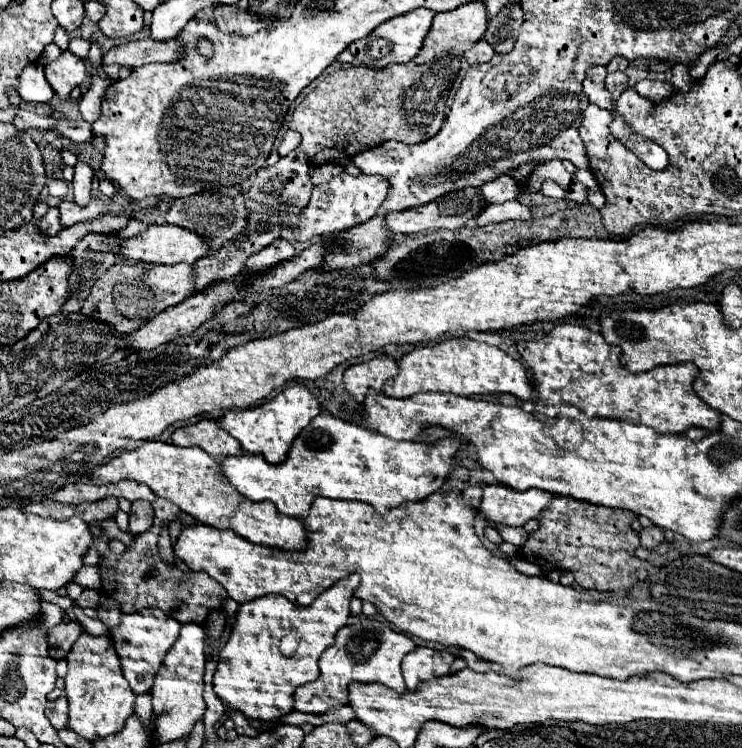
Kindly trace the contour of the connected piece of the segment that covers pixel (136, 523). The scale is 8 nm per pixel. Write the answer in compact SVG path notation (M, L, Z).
M136 501L132 503L132 511L130 511L130 535L136 537L144 531L150 529L152 525L152 503L144 503L144 501Z

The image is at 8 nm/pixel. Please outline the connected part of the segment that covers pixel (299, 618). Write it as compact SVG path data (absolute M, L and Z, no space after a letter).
M358 575L340 579L328 591L318 595L310 607L294 607L282 595L266 595L252 603L240 605L242 611L238 609L238 613L236 613L236 623L232 627L228 643L220 651L218 667L214 673L214 693L226 705L226 715L228 715L228 711L238 711L252 723L252 727L260 729L262 725L266 725L268 731L272 731L276 725L280 725L284 715L294 711L296 687L300 687L300 685L316 679L316 675L320 675L318 673L320 655L334 643L336 633L348 623L350 599L352 599L352 593L354 593L358 581L360 581Z

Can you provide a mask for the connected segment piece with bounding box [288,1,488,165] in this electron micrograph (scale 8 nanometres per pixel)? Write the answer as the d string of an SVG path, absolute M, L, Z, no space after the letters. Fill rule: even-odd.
M468 3L456 11L438 13L434 17L416 59L404 65L384 67L382 71L370 71L362 65L332 71L290 115L288 129L302 135L296 151L302 151L312 165L324 165L326 149L354 157L388 139L414 145L434 137L444 123L446 99L460 69L460 57L484 37L486 25L486 3Z

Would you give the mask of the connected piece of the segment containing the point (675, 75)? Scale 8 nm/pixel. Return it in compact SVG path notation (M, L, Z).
M676 64L671 69L672 78L671 84L678 92L687 93L694 82L689 75L688 68L682 64Z

